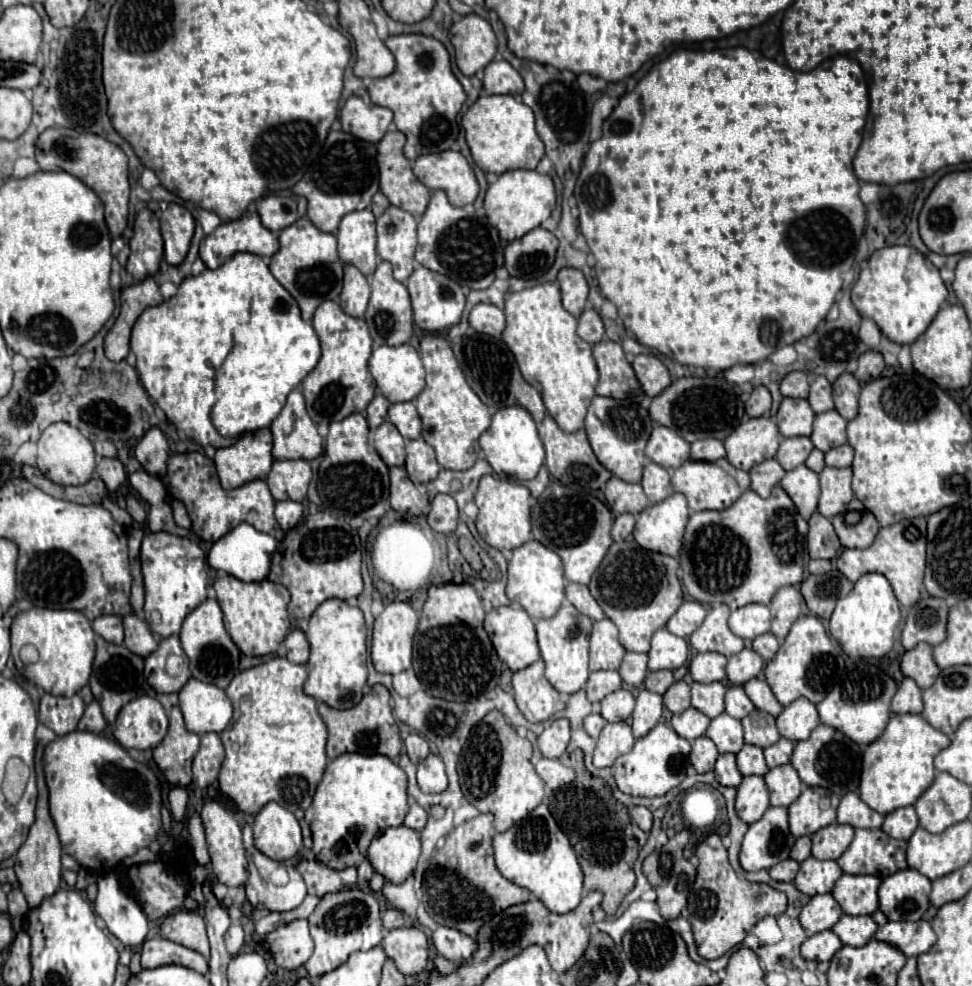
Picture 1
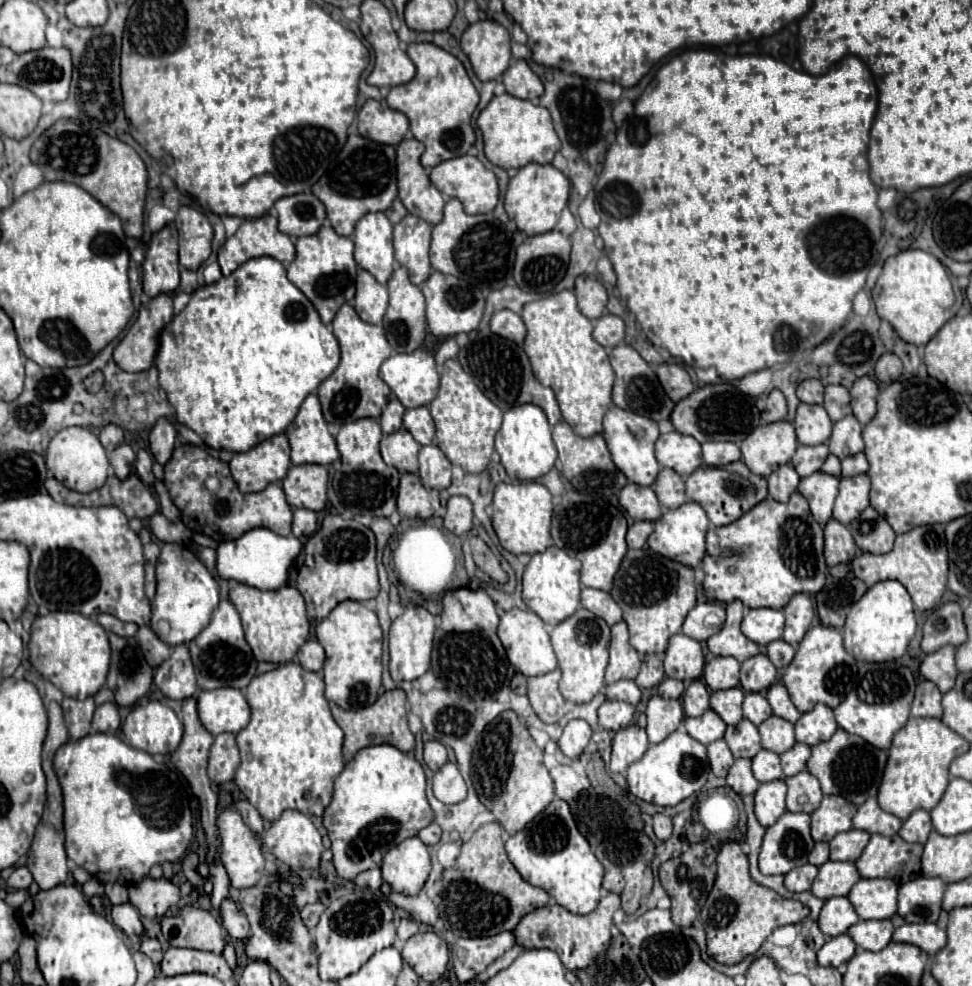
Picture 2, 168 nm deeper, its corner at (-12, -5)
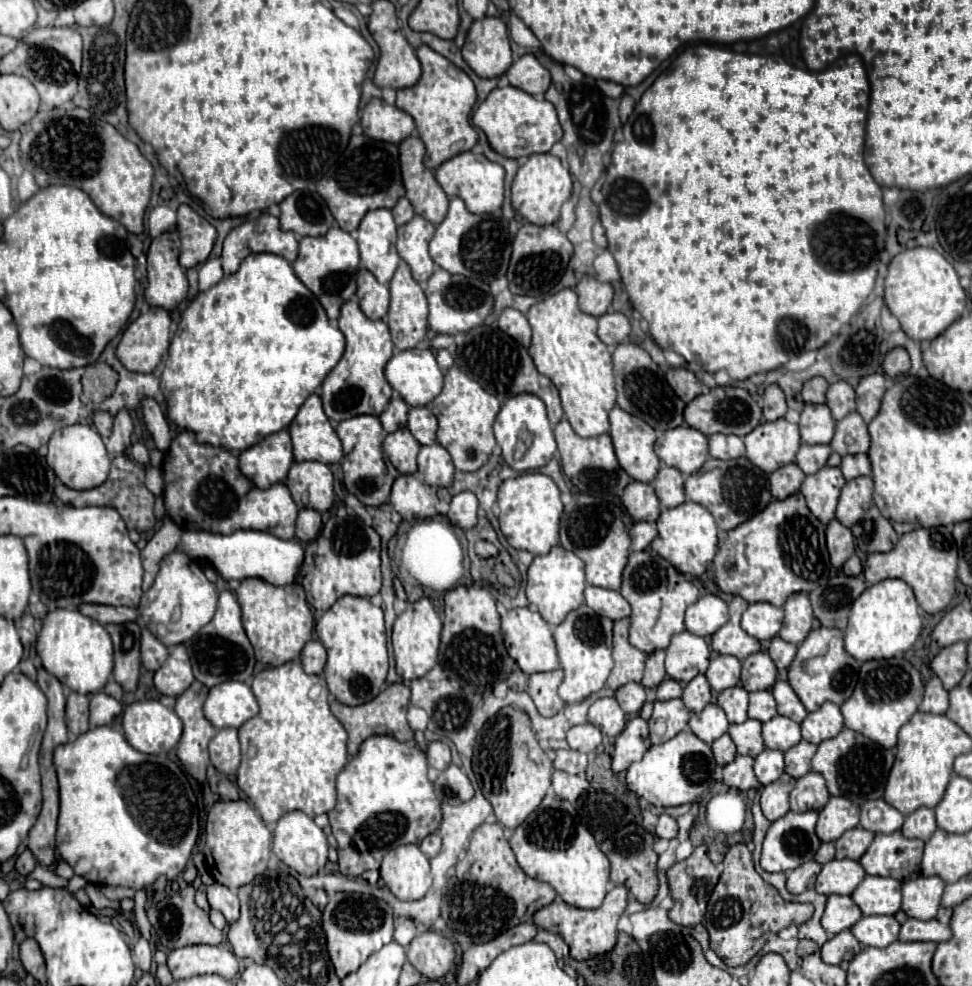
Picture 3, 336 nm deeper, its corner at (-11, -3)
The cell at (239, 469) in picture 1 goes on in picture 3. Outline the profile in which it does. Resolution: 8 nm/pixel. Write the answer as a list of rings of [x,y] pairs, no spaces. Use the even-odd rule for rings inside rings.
[[[288,430],[270,434],[260,444],[240,452],[238,466],[246,478],[258,488],[270,488],[276,482],[284,482],[292,458],[292,442]]]

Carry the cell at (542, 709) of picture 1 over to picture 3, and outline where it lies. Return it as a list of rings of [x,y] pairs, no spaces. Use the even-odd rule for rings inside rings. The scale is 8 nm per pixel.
[[[562,670],[532,674],[528,678],[528,694],[534,700],[538,712],[542,716],[554,716],[564,708],[564,702],[558,696],[558,686],[564,678]]]

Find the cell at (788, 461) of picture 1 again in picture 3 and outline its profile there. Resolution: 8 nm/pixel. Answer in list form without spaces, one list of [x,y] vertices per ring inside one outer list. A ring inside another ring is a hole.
[[[802,444],[798,454],[796,454],[796,464],[800,466],[800,470],[804,474],[814,474],[818,472],[822,466],[826,466],[826,460],[830,456],[830,446],[828,444],[818,444],[818,446],[810,446],[810,444]]]

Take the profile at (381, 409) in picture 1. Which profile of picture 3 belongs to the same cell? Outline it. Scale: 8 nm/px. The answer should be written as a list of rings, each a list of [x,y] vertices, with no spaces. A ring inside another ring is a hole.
[[[394,396],[388,408],[380,414],[380,422],[386,432],[394,432],[406,426],[406,414],[408,414],[408,404],[400,396]]]

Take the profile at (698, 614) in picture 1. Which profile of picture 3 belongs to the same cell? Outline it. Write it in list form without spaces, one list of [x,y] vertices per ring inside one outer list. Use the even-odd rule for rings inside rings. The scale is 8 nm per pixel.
[[[708,594],[702,596],[686,610],[686,630],[698,636],[712,636],[728,622],[728,606],[722,598]]]

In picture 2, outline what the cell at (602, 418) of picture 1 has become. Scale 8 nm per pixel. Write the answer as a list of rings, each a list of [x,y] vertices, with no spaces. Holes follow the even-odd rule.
[[[611,406],[609,412],[605,414],[605,420],[603,420],[603,436],[607,440],[607,446],[609,446],[609,452],[611,452],[611,458],[615,460],[615,466],[629,478],[629,482],[635,482],[639,486],[649,486],[643,488],[651,488],[651,484],[655,482],[657,474],[659,474],[659,464],[655,460],[655,452],[653,452],[653,446],[655,446],[655,440],[659,438],[659,428],[653,420],[647,420],[645,416],[639,416],[635,412],[629,412],[629,410],[623,410],[623,408],[617,408],[617,406]]]

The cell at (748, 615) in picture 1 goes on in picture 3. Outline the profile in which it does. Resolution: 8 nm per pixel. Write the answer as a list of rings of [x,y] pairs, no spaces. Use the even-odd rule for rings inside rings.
[[[766,602],[750,604],[748,610],[742,614],[742,628],[756,640],[774,638],[780,632],[784,618],[784,610],[776,608]]]

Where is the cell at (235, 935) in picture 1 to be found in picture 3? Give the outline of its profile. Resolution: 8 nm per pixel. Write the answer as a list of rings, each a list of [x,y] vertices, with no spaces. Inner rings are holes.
[[[214,882],[212,886],[208,886],[208,892],[206,892],[206,894],[208,894],[210,908],[220,910],[220,912],[224,914],[224,918],[226,918],[228,924],[238,920],[238,914],[240,914],[240,900],[238,900],[238,896],[236,896],[230,888],[226,888],[226,886]]]

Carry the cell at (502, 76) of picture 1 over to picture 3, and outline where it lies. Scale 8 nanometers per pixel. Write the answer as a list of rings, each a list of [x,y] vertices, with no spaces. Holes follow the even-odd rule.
[[[524,54],[506,72],[510,86],[520,88],[532,96],[544,94],[550,86],[550,72],[532,56]]]

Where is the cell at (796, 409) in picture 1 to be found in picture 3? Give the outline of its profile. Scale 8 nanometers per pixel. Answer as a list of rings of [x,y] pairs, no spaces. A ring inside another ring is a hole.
[[[806,404],[802,414],[800,414],[800,436],[802,436],[802,442],[806,444],[830,444],[832,436],[834,436],[834,418],[830,420],[830,408],[826,404]]]

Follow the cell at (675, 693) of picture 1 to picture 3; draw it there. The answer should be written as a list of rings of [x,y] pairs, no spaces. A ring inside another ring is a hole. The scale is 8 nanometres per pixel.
[[[698,674],[694,680],[690,680],[682,694],[682,702],[686,704],[690,712],[700,712],[710,702],[710,698],[712,694],[710,694],[710,686],[704,674]]]

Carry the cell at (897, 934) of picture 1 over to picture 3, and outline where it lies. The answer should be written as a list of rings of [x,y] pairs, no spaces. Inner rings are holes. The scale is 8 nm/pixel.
[[[908,918],[900,928],[902,942],[946,942],[950,940],[950,926],[940,924],[938,920],[916,920]]]

